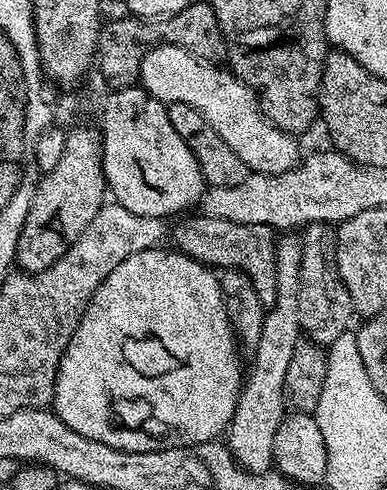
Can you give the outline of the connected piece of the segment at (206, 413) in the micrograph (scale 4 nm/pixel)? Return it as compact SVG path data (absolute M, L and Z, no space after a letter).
M164 246L130 254L130 258L126 258L126 262L122 262L122 266L114 266L114 270L110 270L106 282L102 282L98 286L98 290L94 290L94 294L82 314L78 330L74 330L74 334L70 337L70 346L62 349L62 355L64 357L59 357L58 360L58 374L51 407L60 420L66 422L66 426L70 426L70 430L78 430L78 434L82 434L86 438L94 438L94 442L102 442L106 446L118 450L157 452L167 448L189 448L207 440L217 439L232 421L232 415L240 397L242 387L240 356L242 357L242 352L238 347L236 333L232 331L232 323L224 305L219 275L208 265L200 264L199 261L182 252L175 250L167 252Z

